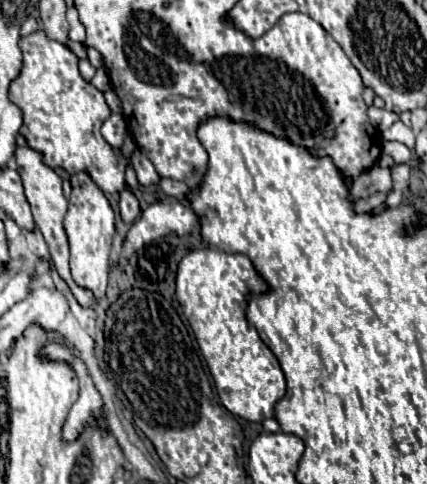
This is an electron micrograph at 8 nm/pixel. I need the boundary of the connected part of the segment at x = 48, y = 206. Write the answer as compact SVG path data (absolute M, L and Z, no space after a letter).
M18 147L16 149L16 163L18 163L18 173L22 177L22 183L24 183L24 191L26 191L26 199L32 207L32 215L34 215L34 221L36 221L36 227L42 231L46 243L48 243L48 249L50 249L50 257L54 261L54 267L58 271L58 275L68 283L74 299L82 305L82 307L90 307L94 309L96 307L96 297L92 297L92 291L90 289L80 289L80 285L76 285L70 277L70 267L68 267L68 259L70 259L70 253L68 253L68 239L66 239L66 231L64 231L64 215L66 215L66 207L68 207L68 201L62 193L62 179L54 173L54 169L50 169L48 165L44 165L42 161L42 153L36 153L36 149L32 147Z

